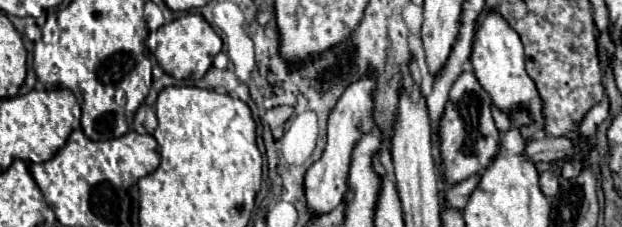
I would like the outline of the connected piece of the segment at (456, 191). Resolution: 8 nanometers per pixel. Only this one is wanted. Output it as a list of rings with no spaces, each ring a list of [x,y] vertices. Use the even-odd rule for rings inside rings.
[[[477,173],[477,175],[471,175],[469,179],[465,179],[461,183],[455,183],[445,193],[445,199],[449,199],[449,203],[453,203],[453,207],[457,207],[459,211],[463,211],[465,205],[467,205],[467,201],[469,201],[469,197],[471,197],[471,193],[473,193],[473,189],[477,187],[479,179],[481,179],[481,175]]]

